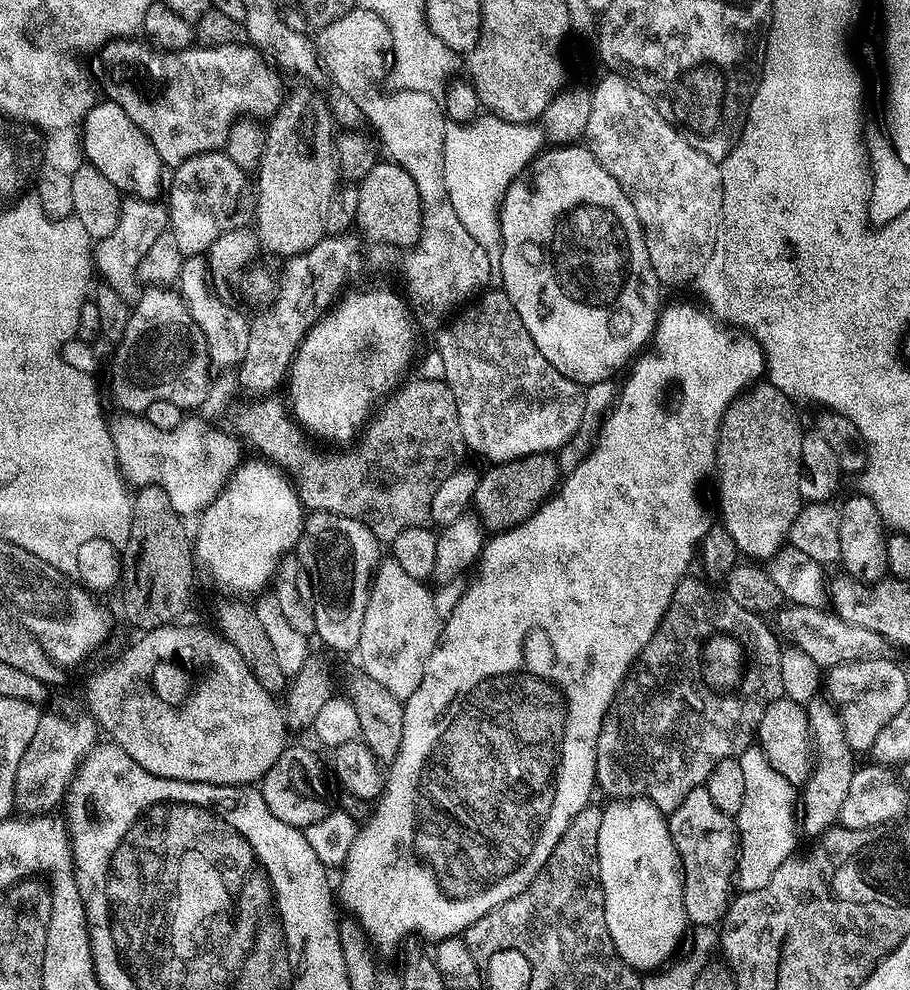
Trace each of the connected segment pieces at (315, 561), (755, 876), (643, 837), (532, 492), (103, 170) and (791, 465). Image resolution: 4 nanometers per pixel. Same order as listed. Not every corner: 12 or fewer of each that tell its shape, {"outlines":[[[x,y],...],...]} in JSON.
{"outlines":[[[312,512],[298,555],[316,636],[352,652],[381,545],[362,522]],[[758,746],[746,781],[734,884],[762,890],[793,855],[798,788]],[[602,811],[606,926],[631,968],[656,970],[689,927],[665,813]],[[553,453],[491,465],[473,507],[495,534],[525,521],[559,487]],[[122,106],[82,121],[82,156],[122,194],[152,198],[160,156]],[[758,382],[716,438],[720,516],[768,562],[802,507],[805,429]]]}

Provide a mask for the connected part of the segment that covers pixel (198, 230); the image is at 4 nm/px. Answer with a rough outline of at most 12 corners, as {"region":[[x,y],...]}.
{"region":[[227,152],[175,165],[166,207],[184,258],[254,216],[254,184]]}

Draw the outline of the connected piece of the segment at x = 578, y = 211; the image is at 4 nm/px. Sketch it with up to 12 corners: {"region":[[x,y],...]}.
{"region":[[552,146],[500,204],[500,279],[534,346],[600,384],[662,285],[630,198]]}

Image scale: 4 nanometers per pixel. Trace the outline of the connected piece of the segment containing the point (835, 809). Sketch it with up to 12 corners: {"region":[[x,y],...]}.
{"region":[[822,698],[806,705],[814,763],[802,828],[839,821],[857,757]]}

